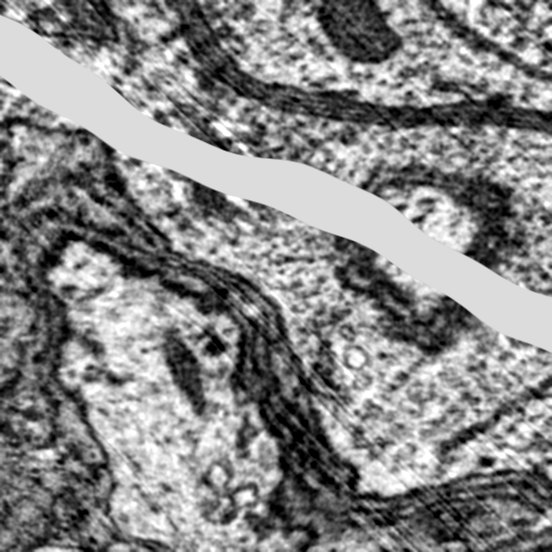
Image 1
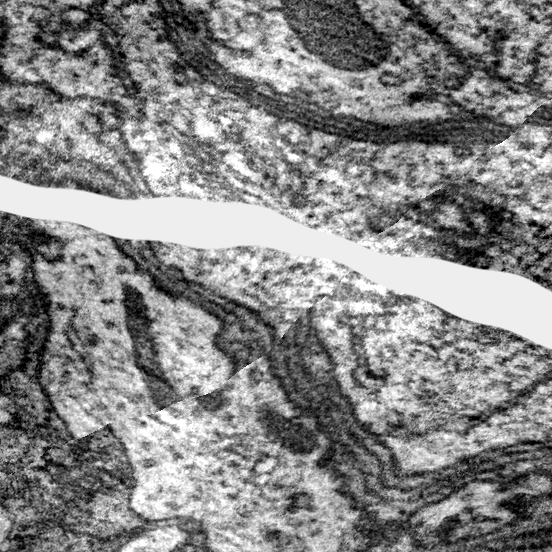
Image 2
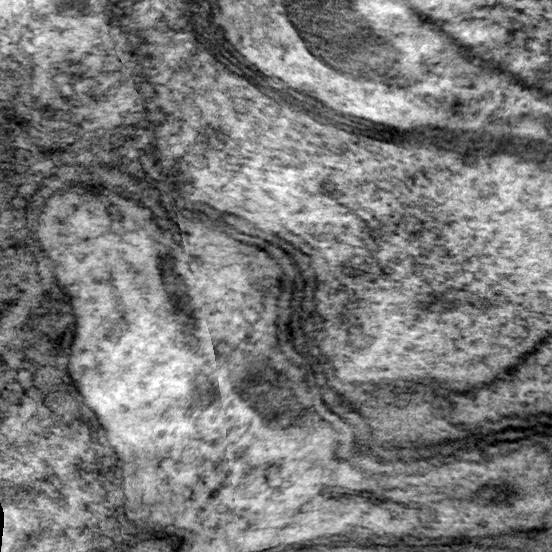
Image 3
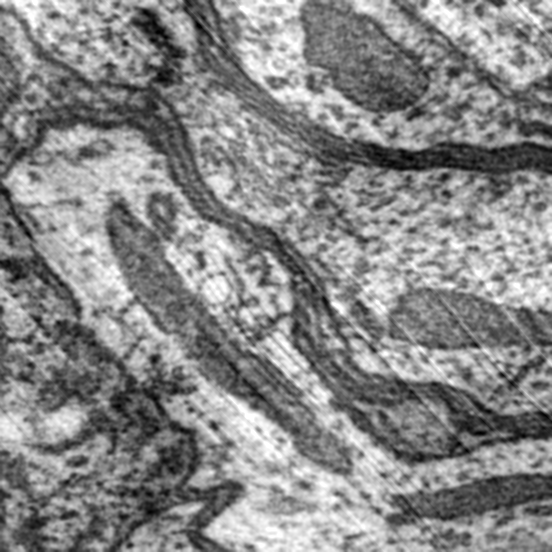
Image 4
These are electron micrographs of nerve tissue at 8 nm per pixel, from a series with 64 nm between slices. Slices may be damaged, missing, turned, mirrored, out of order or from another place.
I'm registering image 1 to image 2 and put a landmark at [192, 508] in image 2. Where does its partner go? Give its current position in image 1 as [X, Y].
[174, 536]

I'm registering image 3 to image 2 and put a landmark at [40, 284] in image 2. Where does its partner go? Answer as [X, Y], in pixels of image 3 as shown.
[70, 282]

